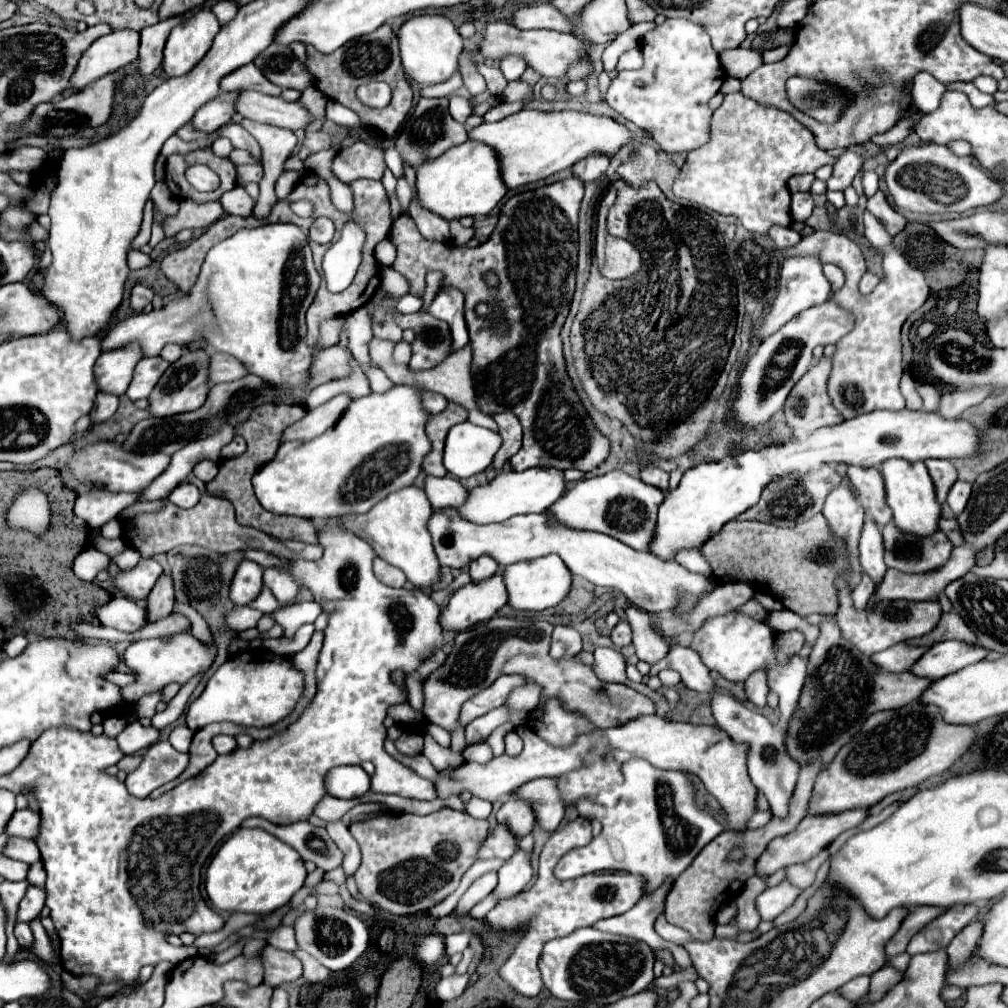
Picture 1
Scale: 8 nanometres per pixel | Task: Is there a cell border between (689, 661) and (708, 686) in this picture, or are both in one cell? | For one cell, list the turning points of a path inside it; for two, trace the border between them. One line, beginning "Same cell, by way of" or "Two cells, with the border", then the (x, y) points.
Same cell, by way of (700, 674)

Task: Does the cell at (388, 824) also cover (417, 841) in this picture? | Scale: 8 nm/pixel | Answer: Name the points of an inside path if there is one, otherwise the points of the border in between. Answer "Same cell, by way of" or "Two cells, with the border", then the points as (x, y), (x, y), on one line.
Same cell, by way of (401, 845)

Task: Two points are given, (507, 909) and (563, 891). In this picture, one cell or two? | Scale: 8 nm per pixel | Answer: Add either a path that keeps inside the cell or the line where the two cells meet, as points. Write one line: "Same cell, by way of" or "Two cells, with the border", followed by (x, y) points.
Same cell, by way of (520, 907)

